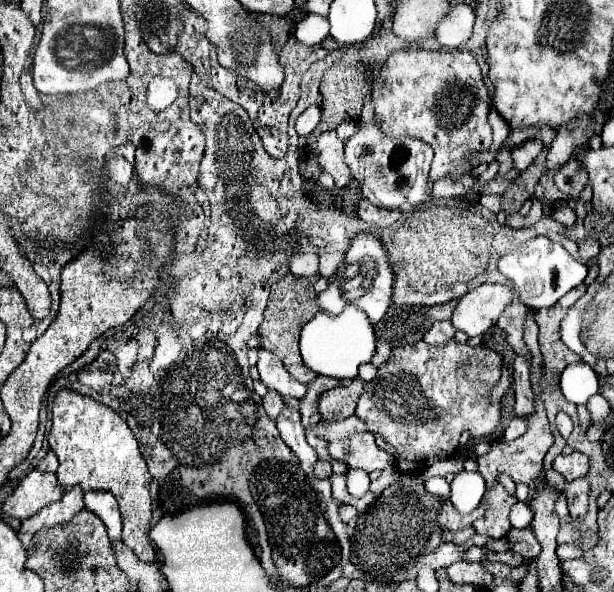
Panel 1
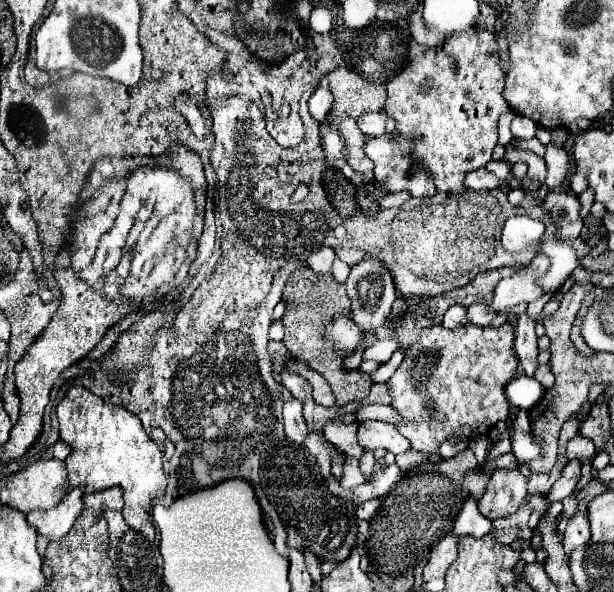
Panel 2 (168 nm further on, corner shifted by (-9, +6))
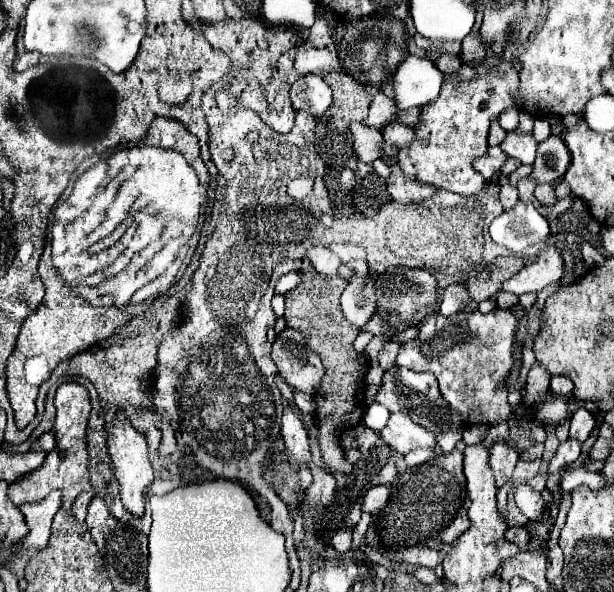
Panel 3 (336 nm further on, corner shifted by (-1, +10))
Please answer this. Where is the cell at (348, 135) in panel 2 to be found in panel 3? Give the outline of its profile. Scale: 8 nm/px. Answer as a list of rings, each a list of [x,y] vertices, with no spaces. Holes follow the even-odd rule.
[[[352,123],[350,133],[354,137],[354,153],[360,161],[372,163],[380,157],[382,133],[378,129],[370,129],[364,123]]]

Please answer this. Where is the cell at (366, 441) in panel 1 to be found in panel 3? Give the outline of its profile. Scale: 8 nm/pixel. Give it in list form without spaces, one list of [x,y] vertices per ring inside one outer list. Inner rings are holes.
[[[394,413],[388,419],[388,425],[378,431],[378,437],[396,453],[408,453],[418,447],[428,447],[432,449],[436,445],[434,435],[414,421],[410,421],[408,415],[404,413]]]

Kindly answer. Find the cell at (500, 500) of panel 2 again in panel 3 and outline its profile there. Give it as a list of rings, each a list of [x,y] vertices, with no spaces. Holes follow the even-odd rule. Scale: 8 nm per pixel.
[[[494,443],[490,449],[490,469],[494,471],[496,485],[502,487],[510,481],[512,471],[518,463],[518,453],[510,449],[506,443]]]

